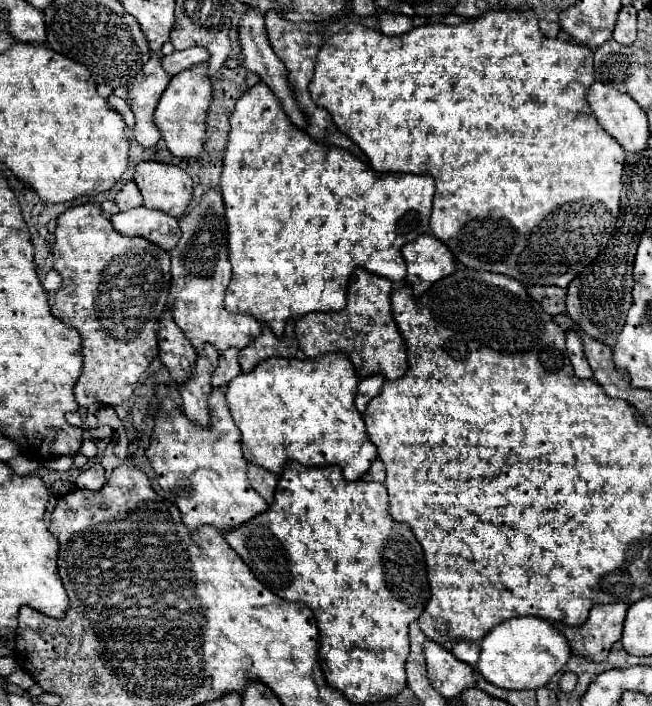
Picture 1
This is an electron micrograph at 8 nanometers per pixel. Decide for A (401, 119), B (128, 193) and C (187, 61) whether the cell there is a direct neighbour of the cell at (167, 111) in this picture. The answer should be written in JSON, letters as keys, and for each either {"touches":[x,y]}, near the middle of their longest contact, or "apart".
{"A":"apart","B":"apart","C":{"touches":[188,68]}}

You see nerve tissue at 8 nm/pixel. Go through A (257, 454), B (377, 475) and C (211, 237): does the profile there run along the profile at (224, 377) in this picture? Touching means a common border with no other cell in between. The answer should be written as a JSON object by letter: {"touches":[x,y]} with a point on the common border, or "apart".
{"A":{"touches":[231,380]},"B":"apart","C":{"touches":[229,348]}}

